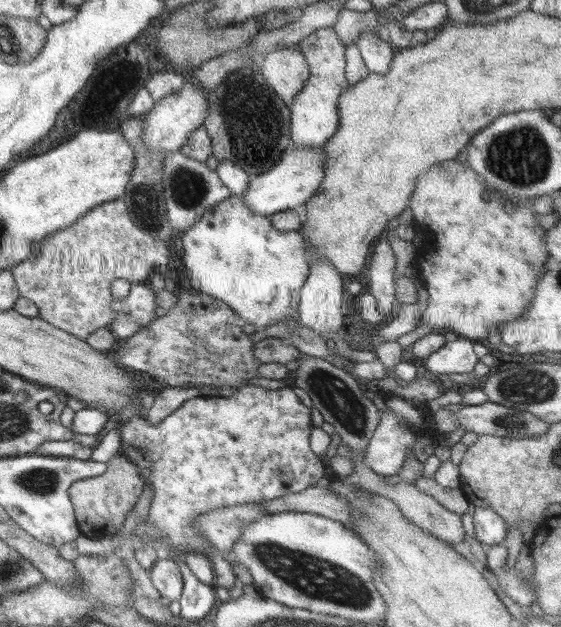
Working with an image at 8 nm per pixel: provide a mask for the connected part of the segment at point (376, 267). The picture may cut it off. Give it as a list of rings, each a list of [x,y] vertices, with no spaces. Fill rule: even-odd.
[[[385,235],[375,248],[373,258],[369,261],[369,292],[377,300],[378,311],[384,316],[389,316],[393,310],[394,303],[397,302],[395,296],[395,282],[393,280],[393,270],[396,267],[395,255],[391,244]]]

